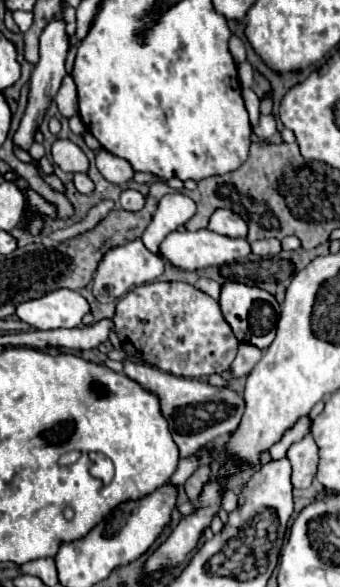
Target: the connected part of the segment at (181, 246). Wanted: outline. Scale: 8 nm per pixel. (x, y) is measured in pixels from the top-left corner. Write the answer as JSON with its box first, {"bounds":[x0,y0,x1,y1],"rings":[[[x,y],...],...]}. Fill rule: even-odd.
{"bounds":[160,229,250,271],"rings":[[[202,229],[202,231],[174,231],[170,233],[164,243],[160,245],[160,253],[164,259],[168,259],[170,263],[174,263],[176,267],[184,269],[184,271],[194,271],[194,269],[204,269],[210,265],[224,265],[230,261],[236,261],[240,257],[248,257],[250,251],[250,243],[246,239],[230,239],[224,235],[218,235],[210,229]]]}

